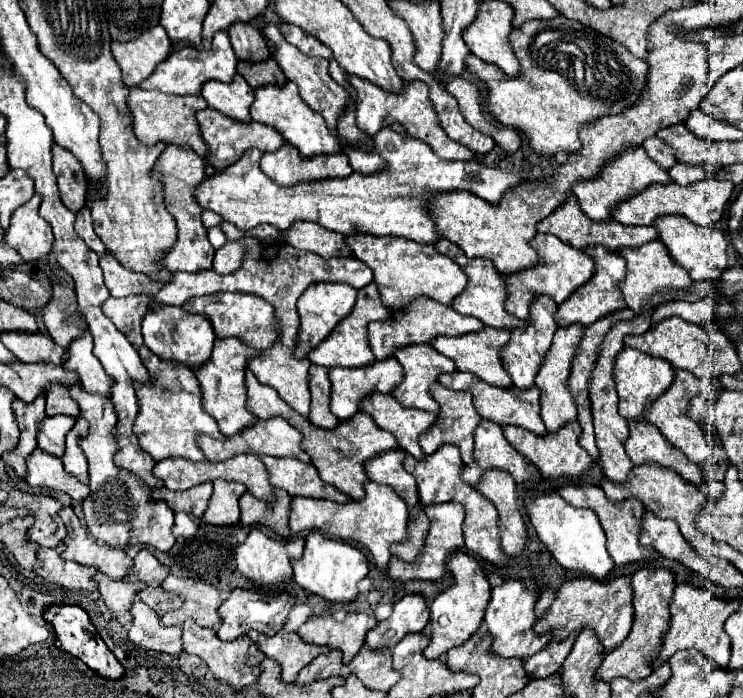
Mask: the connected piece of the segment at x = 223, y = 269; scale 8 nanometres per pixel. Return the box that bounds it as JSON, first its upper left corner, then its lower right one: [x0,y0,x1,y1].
[215,241,245,273]

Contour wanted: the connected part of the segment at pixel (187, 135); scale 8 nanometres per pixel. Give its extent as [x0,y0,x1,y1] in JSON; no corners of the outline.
[127,87,207,157]

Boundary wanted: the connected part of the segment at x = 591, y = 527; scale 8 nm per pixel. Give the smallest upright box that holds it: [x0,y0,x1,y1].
[527,491,615,581]

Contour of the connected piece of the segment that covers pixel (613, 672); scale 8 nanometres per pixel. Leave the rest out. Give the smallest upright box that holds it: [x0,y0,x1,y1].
[595,567,675,681]

